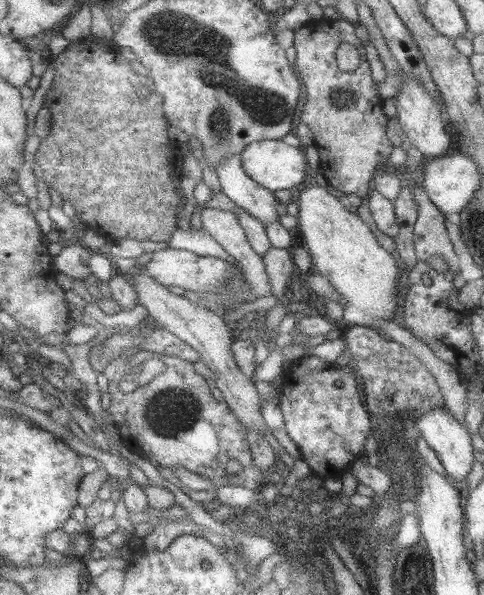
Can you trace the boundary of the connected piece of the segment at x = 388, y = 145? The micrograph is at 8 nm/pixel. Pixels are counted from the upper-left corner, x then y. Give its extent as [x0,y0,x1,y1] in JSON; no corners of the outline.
[295,18,393,196]

